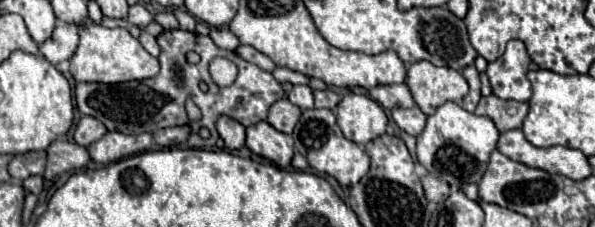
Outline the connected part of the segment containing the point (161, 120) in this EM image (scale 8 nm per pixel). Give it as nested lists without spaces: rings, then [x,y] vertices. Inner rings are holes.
[[[172,29],[162,31],[158,35],[160,45],[160,73],[156,77],[144,79],[144,81],[130,81],[130,83],[116,83],[116,85],[104,85],[104,83],[78,83],[76,85],[76,105],[78,111],[84,115],[92,115],[98,121],[102,121],[108,131],[120,131],[126,135],[140,135],[140,133],[154,133],[158,127],[176,127],[176,125],[190,125],[188,135],[188,147],[192,149],[206,149],[214,147],[214,125],[220,115],[228,115],[236,121],[240,121],[244,127],[254,125],[258,121],[264,121],[268,117],[268,109],[284,97],[282,85],[274,79],[272,73],[262,71],[254,63],[244,61],[234,51],[220,49],[210,37],[202,37],[198,33]],[[186,51],[196,51],[200,55],[198,65],[190,65],[184,55]],[[214,57],[226,57],[238,65],[238,77],[230,87],[218,87],[208,73],[208,63]],[[180,71],[180,77],[178,77]],[[192,97],[192,101],[202,111],[202,119],[190,121],[186,113],[186,99]],[[198,127],[210,129],[210,139],[198,137]]]

